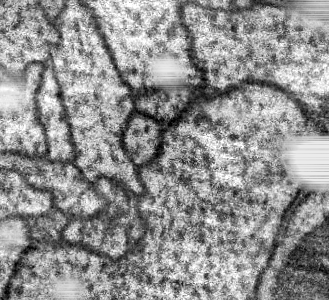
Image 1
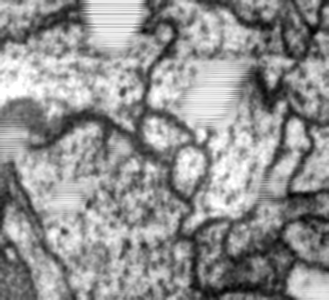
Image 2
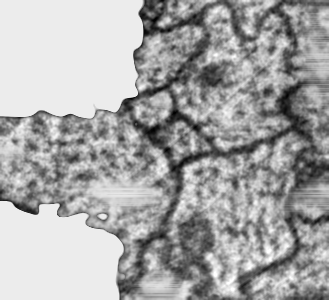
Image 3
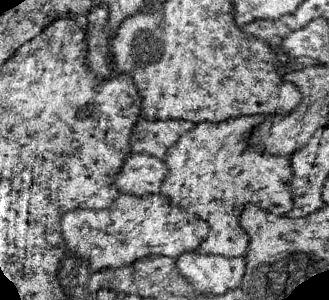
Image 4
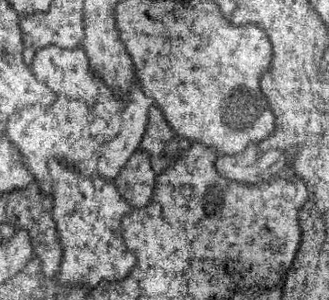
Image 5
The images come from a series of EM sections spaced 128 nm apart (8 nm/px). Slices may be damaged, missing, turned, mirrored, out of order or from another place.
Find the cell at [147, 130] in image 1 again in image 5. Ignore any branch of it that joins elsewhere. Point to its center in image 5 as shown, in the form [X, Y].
[136, 183]

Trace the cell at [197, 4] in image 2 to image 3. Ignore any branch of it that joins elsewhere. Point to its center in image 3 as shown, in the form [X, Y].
[232, 93]

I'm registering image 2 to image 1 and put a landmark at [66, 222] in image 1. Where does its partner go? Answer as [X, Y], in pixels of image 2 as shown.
[263, 250]

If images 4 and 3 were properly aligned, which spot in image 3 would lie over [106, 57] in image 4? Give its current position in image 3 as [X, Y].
[146, 233]

